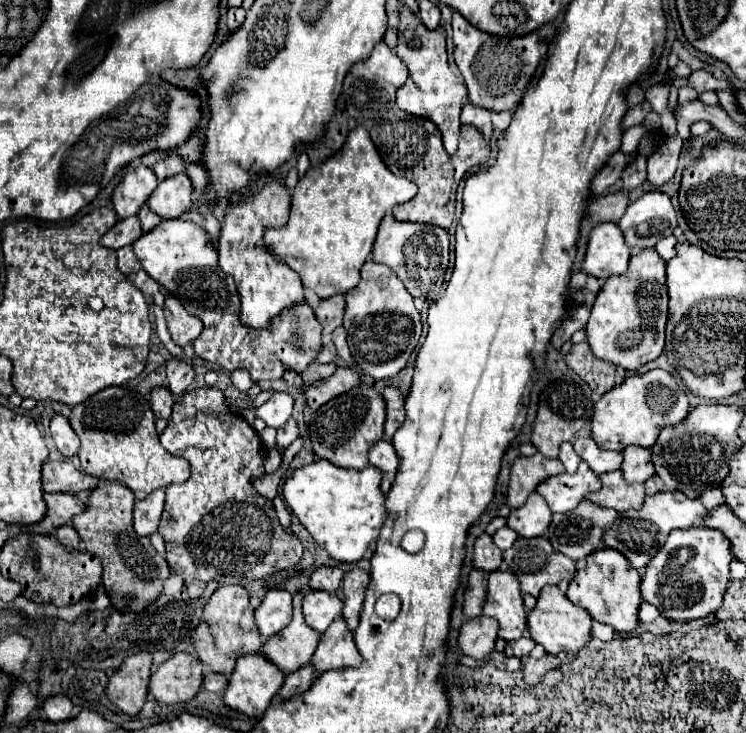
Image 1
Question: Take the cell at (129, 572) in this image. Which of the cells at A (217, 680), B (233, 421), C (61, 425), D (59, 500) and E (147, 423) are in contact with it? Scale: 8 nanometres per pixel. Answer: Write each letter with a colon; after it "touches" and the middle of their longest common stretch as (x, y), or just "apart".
A: apart
B: touches (167, 562)
C: apart
D: touches (79, 513)
E: touches (121, 484)

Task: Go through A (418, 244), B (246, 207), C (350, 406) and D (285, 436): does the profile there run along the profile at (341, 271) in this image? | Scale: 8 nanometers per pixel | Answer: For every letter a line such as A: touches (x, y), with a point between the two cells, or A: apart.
A: touches (377, 233)
B: touches (272, 254)
C: apart
D: apart

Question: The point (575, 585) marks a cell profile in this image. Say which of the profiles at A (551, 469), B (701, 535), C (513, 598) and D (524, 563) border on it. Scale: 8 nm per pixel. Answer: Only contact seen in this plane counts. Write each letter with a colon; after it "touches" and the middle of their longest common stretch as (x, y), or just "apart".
A: apart
B: touches (639, 585)
C: apart
D: touches (574, 574)

